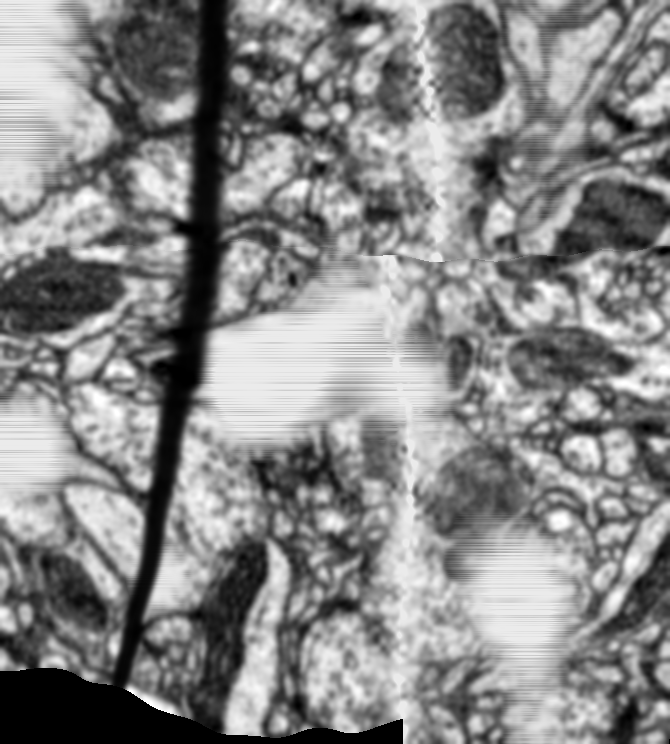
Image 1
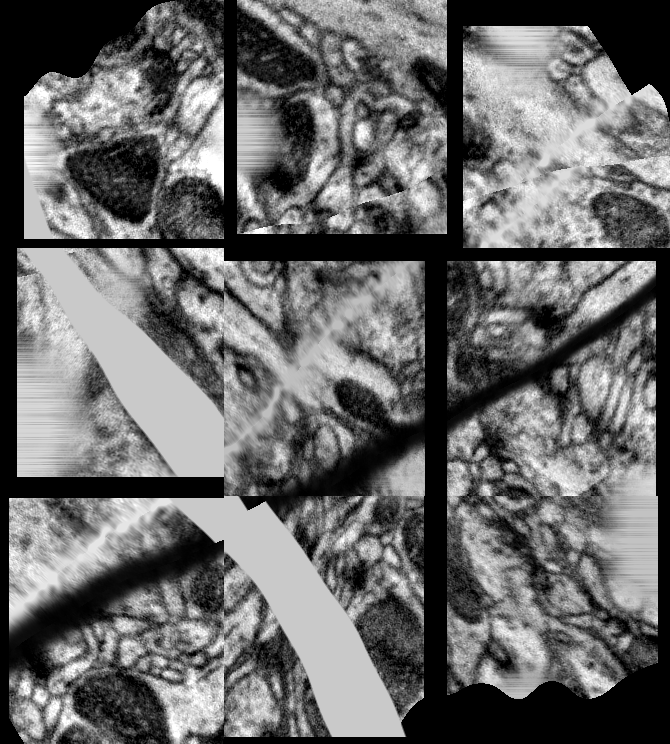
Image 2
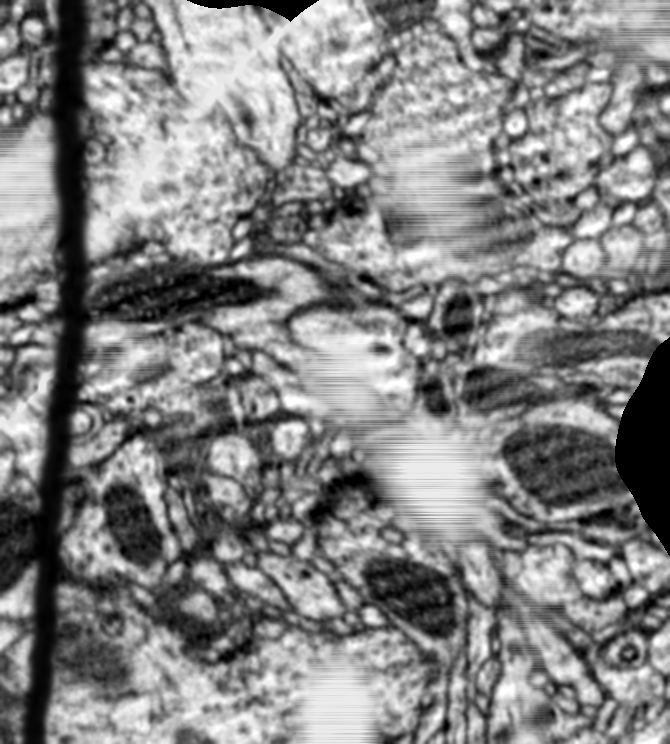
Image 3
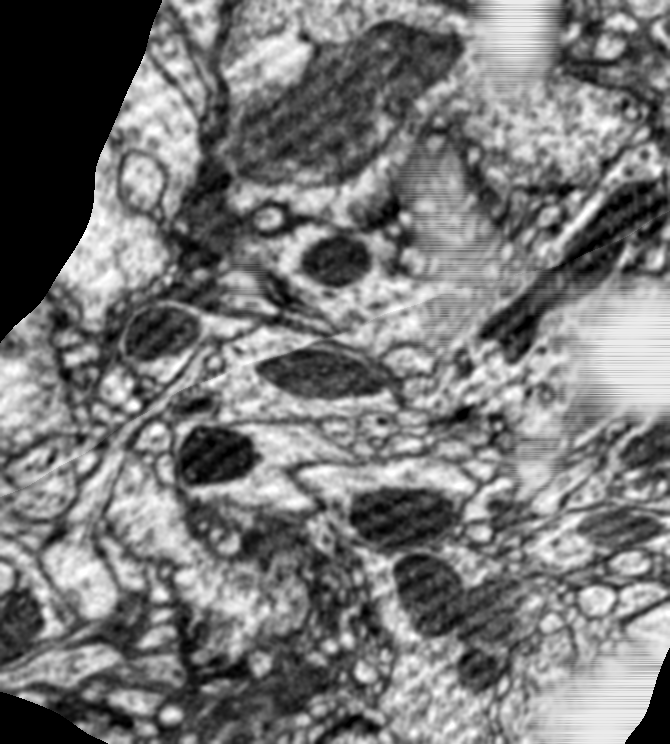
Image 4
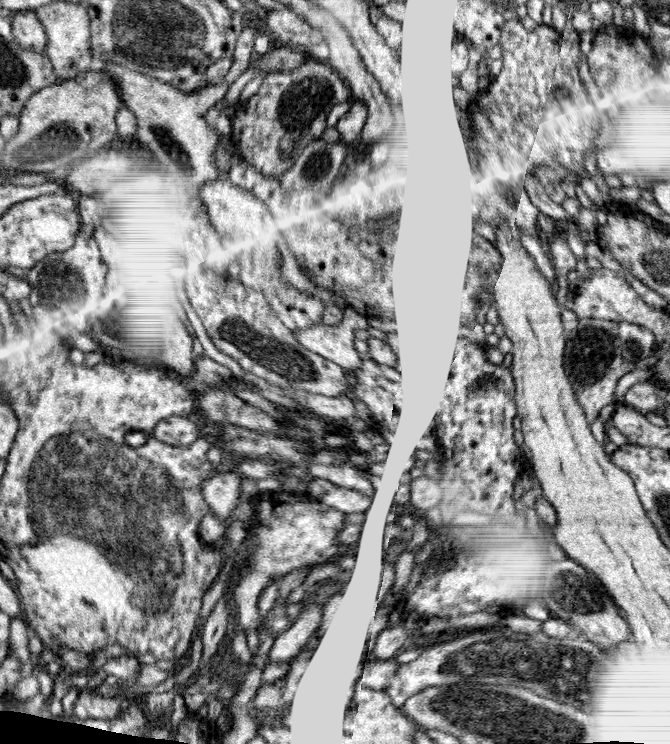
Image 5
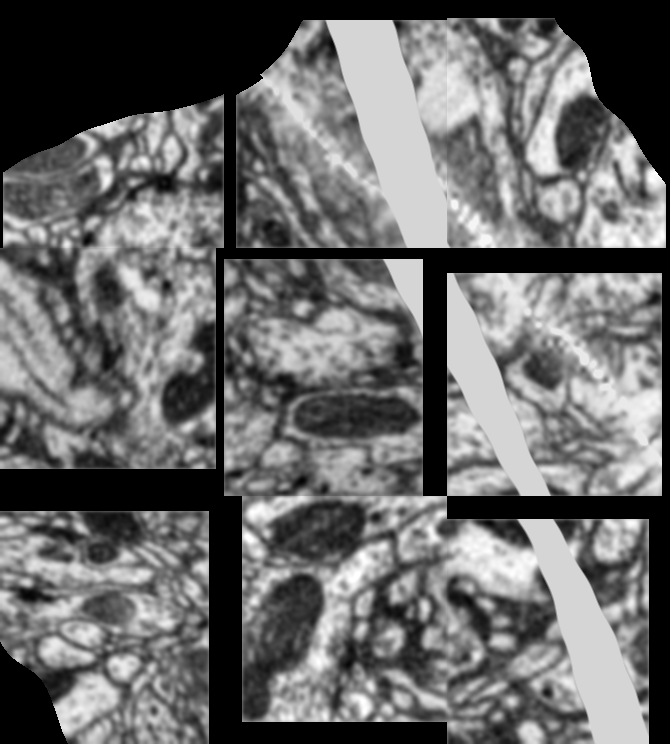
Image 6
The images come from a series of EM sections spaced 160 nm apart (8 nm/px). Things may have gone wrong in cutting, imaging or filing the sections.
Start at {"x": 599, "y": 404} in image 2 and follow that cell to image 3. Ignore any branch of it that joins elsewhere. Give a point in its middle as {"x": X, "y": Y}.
{"x": 347, "y": 174}

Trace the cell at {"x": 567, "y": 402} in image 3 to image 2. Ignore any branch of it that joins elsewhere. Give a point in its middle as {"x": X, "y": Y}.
{"x": 384, "y": 642}

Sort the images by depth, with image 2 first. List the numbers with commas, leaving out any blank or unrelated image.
2, 3, 1, 4, 6, 5

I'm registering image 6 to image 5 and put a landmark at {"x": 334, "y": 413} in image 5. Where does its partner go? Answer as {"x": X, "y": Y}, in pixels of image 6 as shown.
{"x": 277, "y": 382}

